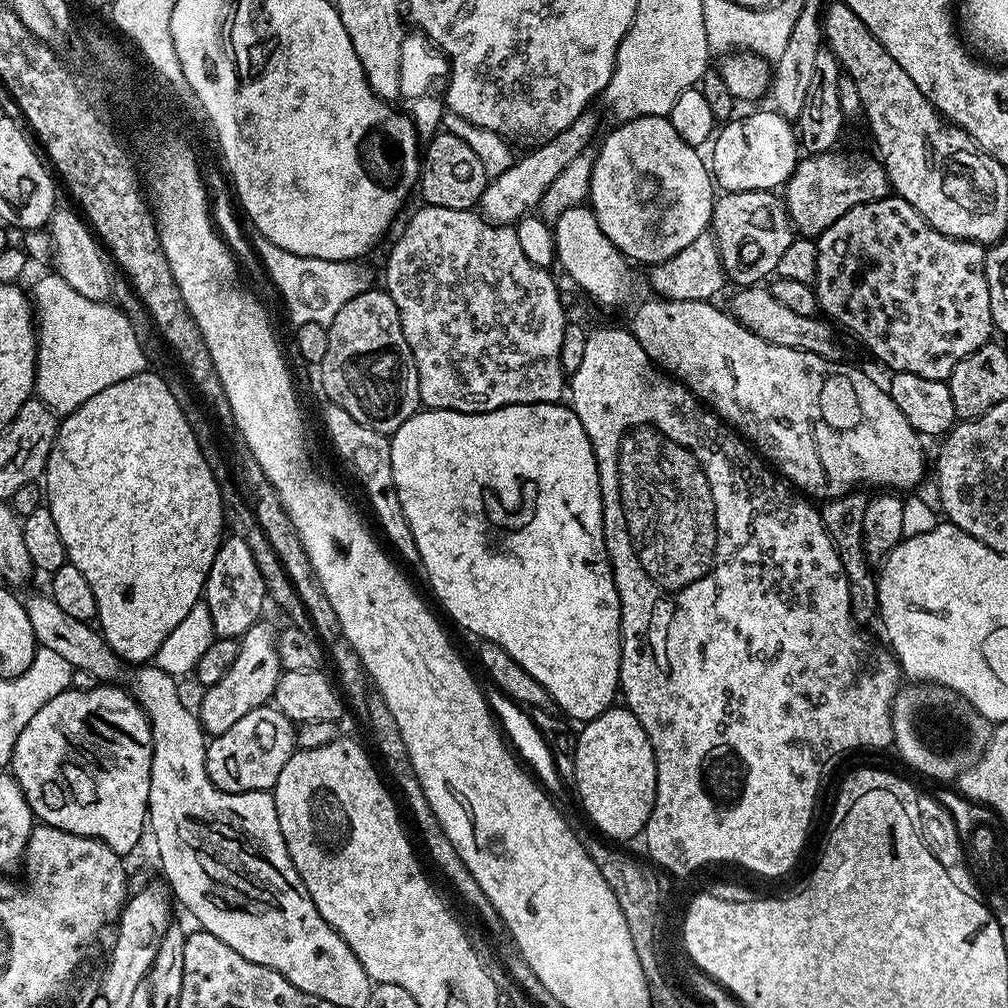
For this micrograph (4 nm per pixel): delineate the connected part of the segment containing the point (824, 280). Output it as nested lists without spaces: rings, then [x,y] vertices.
[[[889,194],[885,200],[875,200],[862,206],[854,206],[838,222],[831,224],[822,235],[815,237],[818,246],[818,270],[814,281],[819,311],[829,321],[835,322],[841,329],[849,328],[882,363],[892,372],[909,372],[918,374],[922,378],[934,378],[935,380],[947,381],[948,375],[974,350],[978,350],[983,344],[989,343],[994,336],[994,325],[990,314],[990,290],[986,282],[986,270],[984,269],[985,245],[976,244],[972,240],[959,240],[953,236],[942,234],[910,206],[902,197]]]

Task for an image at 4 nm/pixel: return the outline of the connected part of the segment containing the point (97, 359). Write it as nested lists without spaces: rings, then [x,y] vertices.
[[[58,274],[44,276],[33,288],[30,288],[30,299],[34,305],[34,320],[38,325],[36,342],[36,386],[35,395],[43,400],[53,412],[67,414],[72,412],[86,398],[94,398],[98,390],[106,390],[106,386],[114,386],[114,382],[122,382],[134,374],[145,371],[149,367],[144,357],[144,348],[140,345],[140,336],[134,325],[128,321],[124,312],[119,312],[112,302],[91,300],[78,294],[70,282],[66,282]]]

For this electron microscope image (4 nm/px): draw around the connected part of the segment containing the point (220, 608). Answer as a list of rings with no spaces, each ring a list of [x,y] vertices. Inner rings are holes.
[[[239,534],[230,536],[216,552],[214,566],[210,566],[210,574],[204,583],[202,600],[209,608],[217,633],[242,634],[261,619],[260,611],[264,608],[264,600],[266,604],[266,593],[262,574],[258,574],[258,566],[254,566],[254,554],[250,554],[250,546],[246,546]]]

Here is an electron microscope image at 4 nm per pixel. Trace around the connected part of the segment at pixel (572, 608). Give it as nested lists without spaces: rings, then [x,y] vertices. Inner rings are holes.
[[[557,402],[555,404],[515,404],[514,406],[506,406],[499,408],[493,412],[455,412],[454,410],[442,410],[434,408],[431,410],[417,411],[406,422],[402,422],[402,426],[397,432],[391,433],[392,453],[390,454],[390,462],[394,470],[394,486],[398,490],[398,502],[402,502],[402,514],[406,514],[406,522],[410,522],[410,530],[414,534],[414,542],[416,549],[420,555],[419,563],[424,564],[424,572],[428,575],[428,584],[432,587],[434,595],[440,599],[442,607],[448,611],[448,616],[460,628],[465,628],[468,632],[480,636],[484,640],[493,640],[498,646],[502,646],[502,650],[506,650],[506,654],[510,654],[510,658],[514,658],[514,662],[518,662],[518,666],[522,666],[522,670],[526,670],[526,674],[530,674],[530,678],[534,678],[545,688],[552,696],[552,700],[556,703],[557,709],[565,717],[573,716],[579,722],[587,722],[592,720],[598,714],[602,714],[608,708],[613,707],[615,698],[618,696],[620,687],[620,599],[618,598],[618,590],[616,583],[612,577],[612,563],[608,561],[608,552],[604,549],[604,503],[600,497],[600,475],[598,474],[598,466],[596,465],[596,455],[592,449],[590,438],[586,434],[586,430],[582,430],[582,422],[578,422],[578,414],[572,411],[567,403]]]

